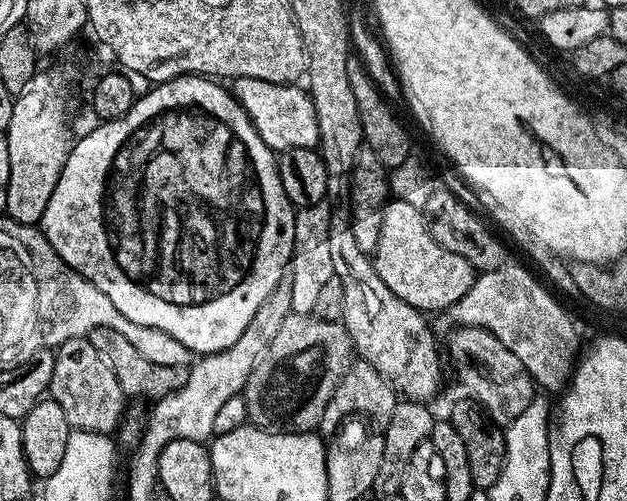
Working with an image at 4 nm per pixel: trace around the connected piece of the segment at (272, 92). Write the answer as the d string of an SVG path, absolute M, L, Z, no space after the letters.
M236 78L232 82L232 93L246 108L250 121L258 129L258 135L275 152L289 152L296 148L314 148L319 145L320 128L313 100L298 84L279 84L255 78Z

